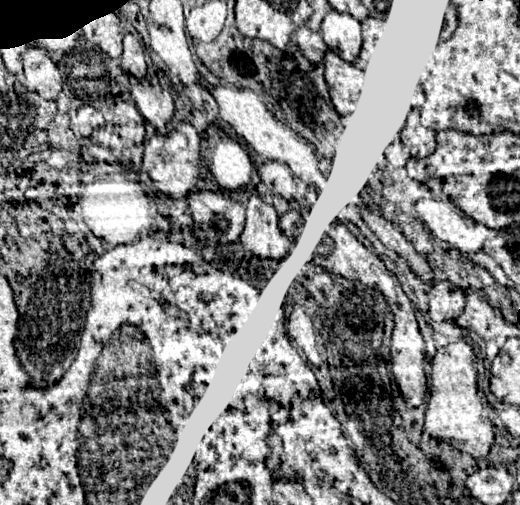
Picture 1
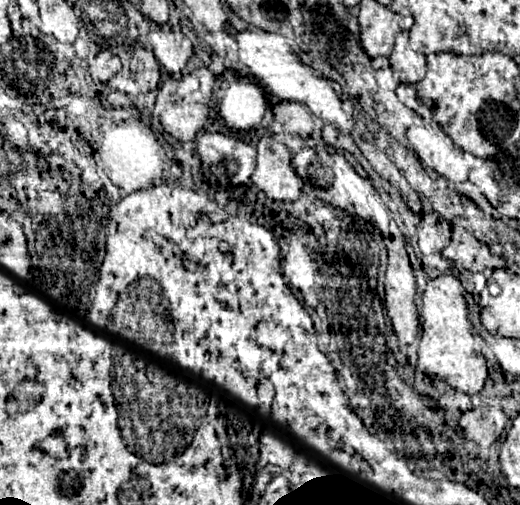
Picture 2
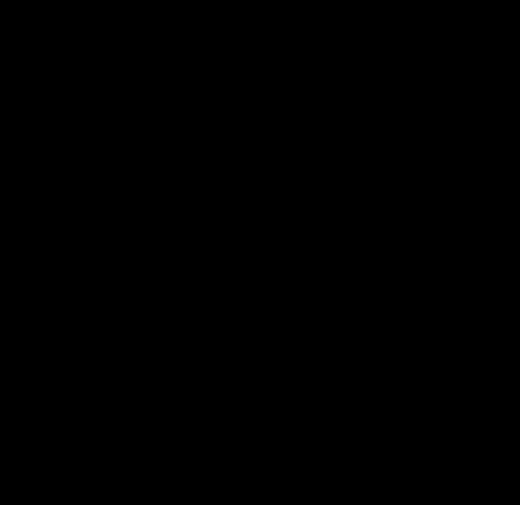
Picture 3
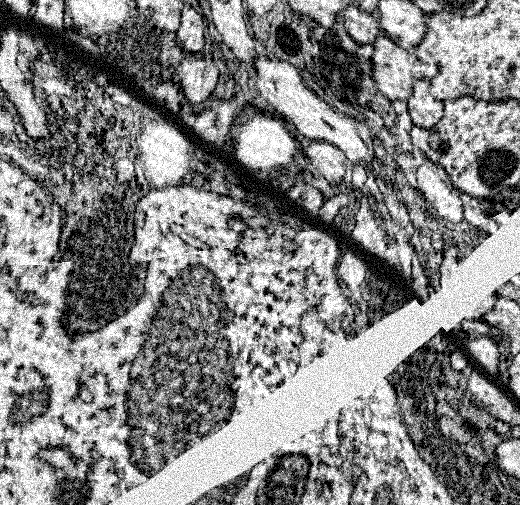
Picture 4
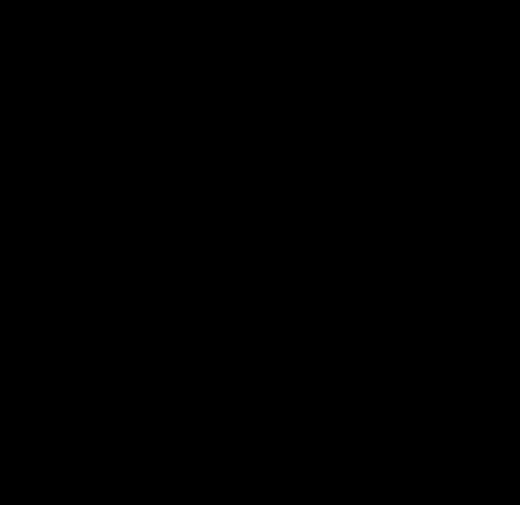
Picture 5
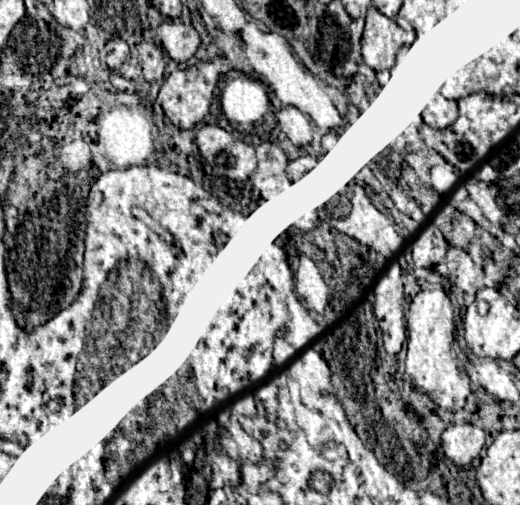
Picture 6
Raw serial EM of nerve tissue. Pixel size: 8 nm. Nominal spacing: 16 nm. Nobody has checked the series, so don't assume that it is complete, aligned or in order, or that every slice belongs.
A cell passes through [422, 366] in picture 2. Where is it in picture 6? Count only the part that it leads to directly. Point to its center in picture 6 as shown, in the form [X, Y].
[430, 365]

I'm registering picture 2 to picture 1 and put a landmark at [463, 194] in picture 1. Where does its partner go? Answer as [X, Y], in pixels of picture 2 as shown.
[453, 121]

